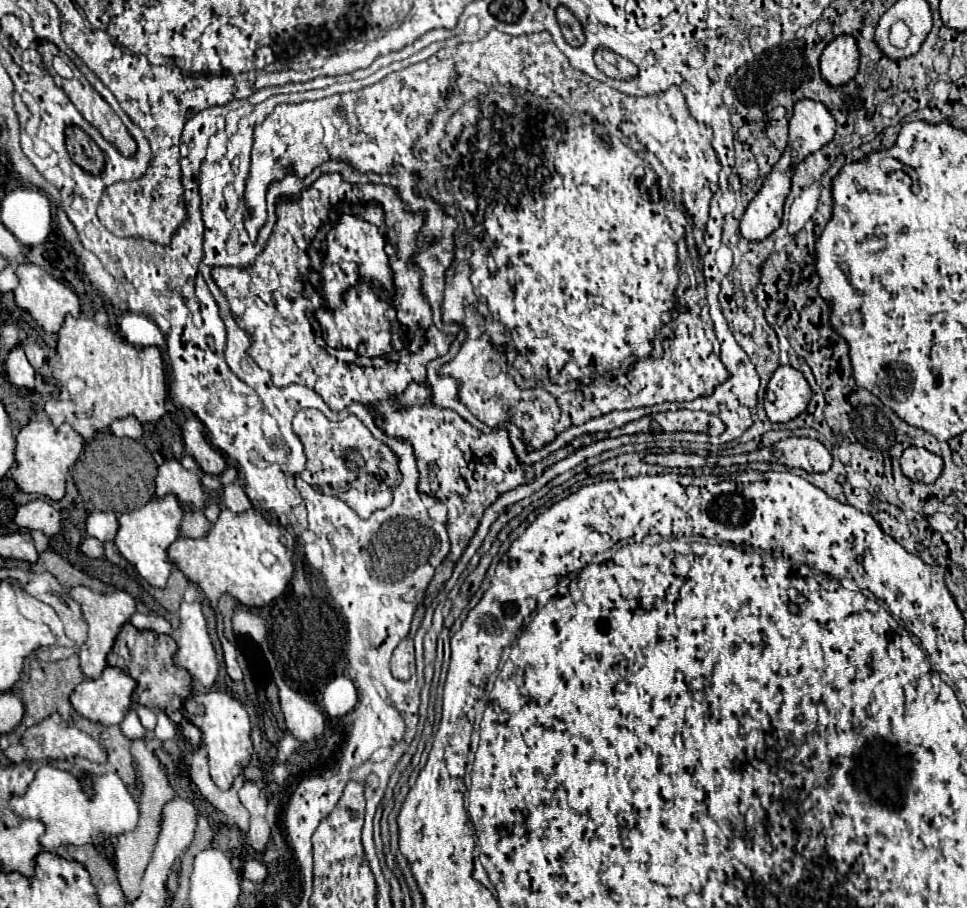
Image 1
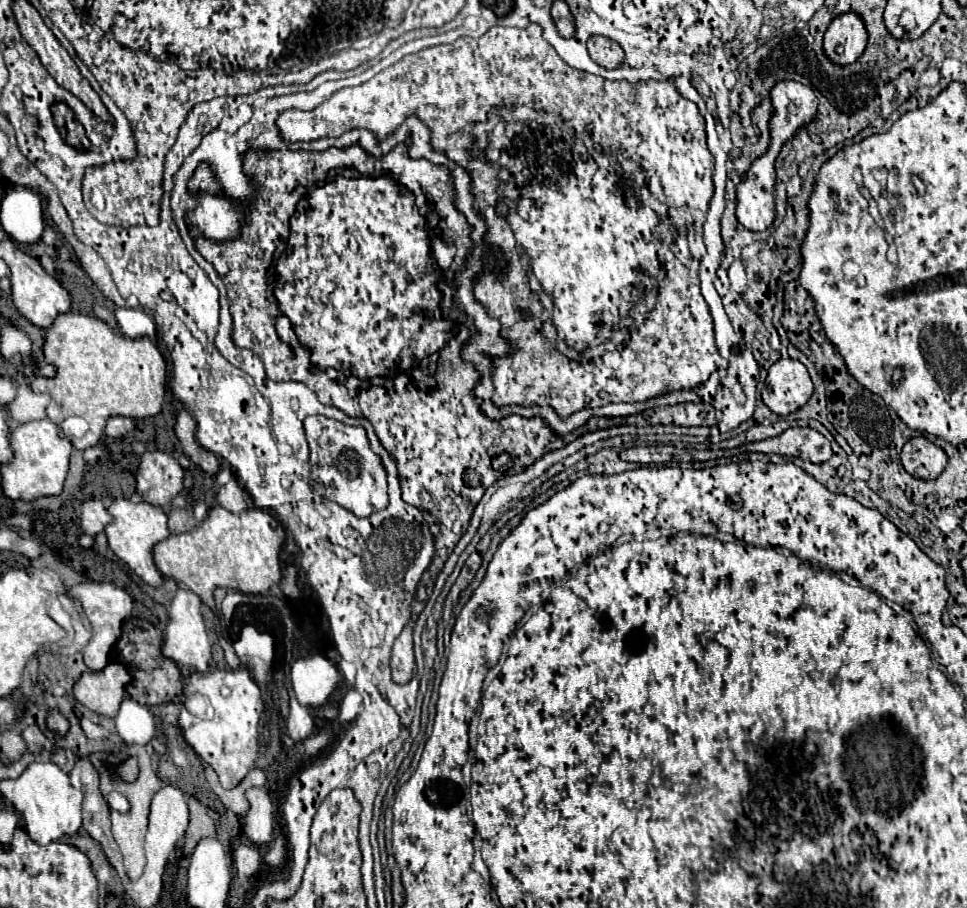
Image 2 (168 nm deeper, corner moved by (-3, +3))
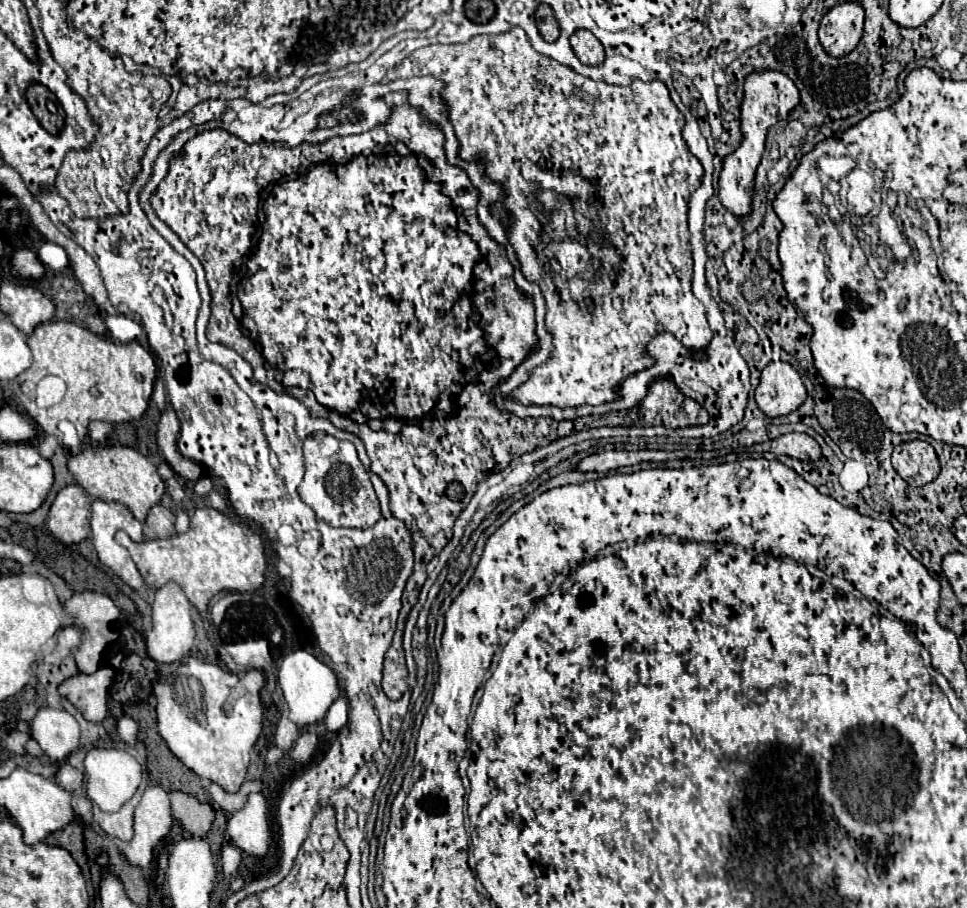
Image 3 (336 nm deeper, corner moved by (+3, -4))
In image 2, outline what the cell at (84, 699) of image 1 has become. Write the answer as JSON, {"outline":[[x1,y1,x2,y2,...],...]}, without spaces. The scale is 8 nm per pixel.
{"outline":[[111,663,103,671,85,671,75,683,75,699,87,709,115,717,125,695,125,685,131,675,121,663]]}

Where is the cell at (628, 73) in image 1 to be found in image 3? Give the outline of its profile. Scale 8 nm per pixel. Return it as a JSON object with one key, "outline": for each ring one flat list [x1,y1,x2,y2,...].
{"outline":[[577,30,571,36,571,46,577,58,587,66,601,66,605,62,605,48,589,30]]}

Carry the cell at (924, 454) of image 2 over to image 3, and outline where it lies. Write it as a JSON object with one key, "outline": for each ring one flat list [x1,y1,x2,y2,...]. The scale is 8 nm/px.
{"outline":[[923,440,899,444,893,450,893,468,909,486,925,486,941,472,933,446]]}

